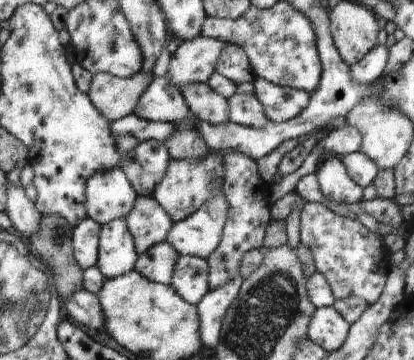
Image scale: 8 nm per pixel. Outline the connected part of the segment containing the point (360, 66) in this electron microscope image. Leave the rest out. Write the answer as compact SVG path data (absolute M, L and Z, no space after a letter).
M380 40L359 63L351 66L353 81L357 81L359 85L371 85L384 76L389 61L387 50L383 40Z

